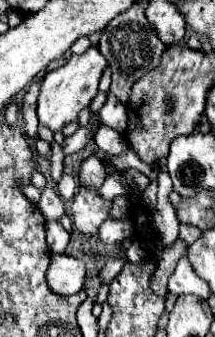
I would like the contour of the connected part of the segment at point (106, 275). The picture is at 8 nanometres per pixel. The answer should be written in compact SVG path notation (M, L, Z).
M111 256L111 258L105 262L105 268L99 270L99 278L101 278L101 282L109 284L109 282L111 282L119 272L121 272L121 268L123 268L123 260Z

